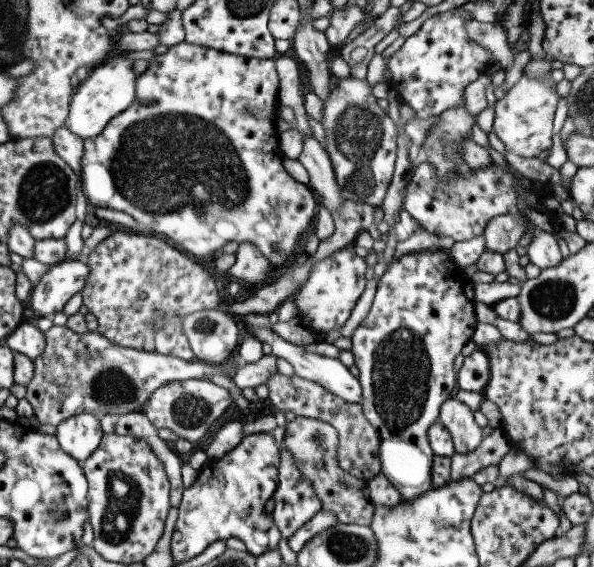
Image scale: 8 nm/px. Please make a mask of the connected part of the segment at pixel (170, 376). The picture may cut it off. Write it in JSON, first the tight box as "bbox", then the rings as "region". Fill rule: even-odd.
{"bbox":[24,326,234,426],"region":[[[50,326],[44,333],[45,346],[33,360],[32,380],[26,385],[24,400],[32,407],[33,417],[39,424],[58,426],[68,417],[90,413],[99,419],[107,414],[134,413],[152,392],[170,382],[200,380],[212,373],[224,373],[234,364],[184,361],[144,350],[120,347],[97,331],[74,333],[66,326]]]}

